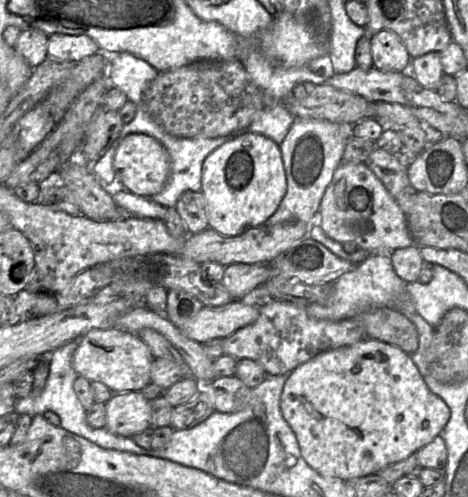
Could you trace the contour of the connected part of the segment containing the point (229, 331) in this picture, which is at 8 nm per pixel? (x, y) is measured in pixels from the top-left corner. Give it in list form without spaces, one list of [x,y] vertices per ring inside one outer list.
[[[235,300],[223,306],[204,306],[196,316],[177,328],[187,338],[202,344],[229,337],[237,330],[253,324],[259,314],[260,305]]]

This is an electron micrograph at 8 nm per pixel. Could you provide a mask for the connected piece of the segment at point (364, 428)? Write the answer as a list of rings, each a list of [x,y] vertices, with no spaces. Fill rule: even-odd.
[[[369,338],[351,346],[321,352],[293,369],[289,373],[281,393],[280,409],[284,419],[295,433],[301,455],[307,464],[324,477],[339,478],[343,481],[375,474],[383,468],[419,451],[432,439],[441,434],[451,415],[450,408],[445,401],[428,388],[411,355],[395,345]]]

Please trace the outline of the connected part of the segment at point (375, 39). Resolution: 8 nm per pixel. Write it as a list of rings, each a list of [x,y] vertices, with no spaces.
[[[389,30],[369,34],[373,66],[384,72],[406,73],[412,58],[399,36]]]

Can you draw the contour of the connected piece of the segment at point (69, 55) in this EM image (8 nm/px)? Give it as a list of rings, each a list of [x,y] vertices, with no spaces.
[[[52,34],[48,38],[47,55],[54,60],[79,62],[98,52],[99,46],[97,43],[85,35]]]

